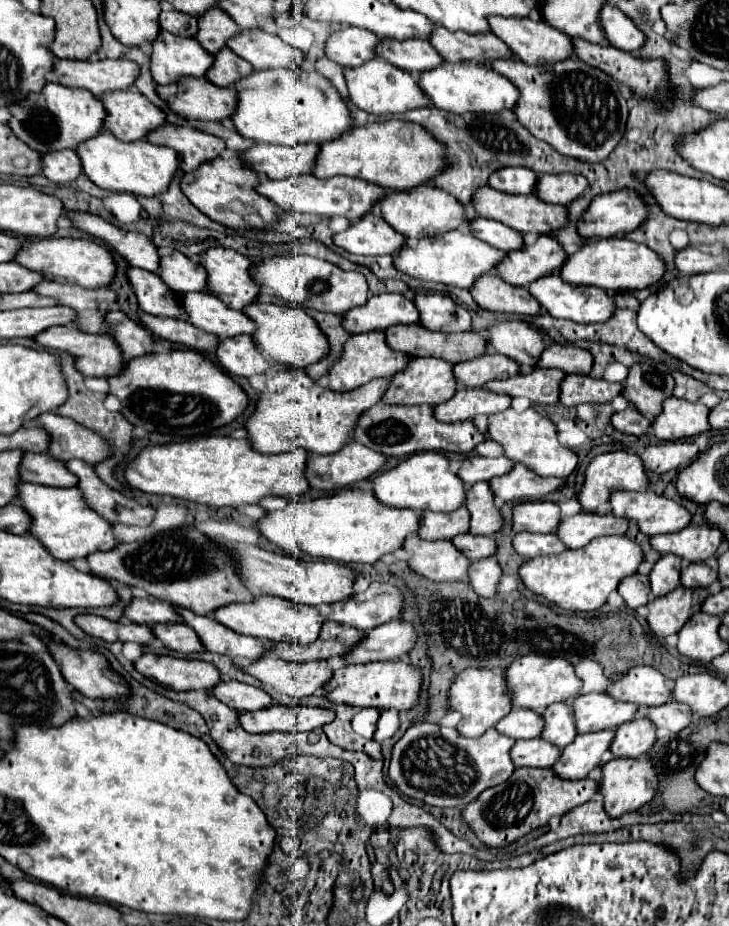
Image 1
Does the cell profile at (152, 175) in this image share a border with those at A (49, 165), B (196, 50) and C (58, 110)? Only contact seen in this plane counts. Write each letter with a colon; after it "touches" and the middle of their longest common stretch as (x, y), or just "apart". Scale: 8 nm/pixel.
A: touches (80, 160)
B: apart
C: touches (90, 139)

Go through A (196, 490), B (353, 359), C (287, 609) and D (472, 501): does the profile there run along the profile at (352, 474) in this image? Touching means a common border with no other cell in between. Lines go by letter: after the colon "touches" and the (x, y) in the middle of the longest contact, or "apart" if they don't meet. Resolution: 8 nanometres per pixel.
A: touches (304, 471)
B: apart
C: apart
D: apart

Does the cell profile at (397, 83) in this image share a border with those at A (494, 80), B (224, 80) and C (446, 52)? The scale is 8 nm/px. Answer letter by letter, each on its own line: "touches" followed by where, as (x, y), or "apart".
A: touches (423, 90)
B: apart
C: apart

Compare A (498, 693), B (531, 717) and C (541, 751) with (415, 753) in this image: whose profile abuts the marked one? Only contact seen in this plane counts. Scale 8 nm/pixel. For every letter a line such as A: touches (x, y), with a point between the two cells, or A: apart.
A: touches (471, 736)
B: touches (504, 734)
C: touches (510, 755)

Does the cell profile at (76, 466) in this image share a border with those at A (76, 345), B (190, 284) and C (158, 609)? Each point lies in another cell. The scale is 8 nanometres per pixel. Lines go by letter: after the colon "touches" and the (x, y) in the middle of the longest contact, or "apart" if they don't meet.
A: apart
B: apart
C: apart

